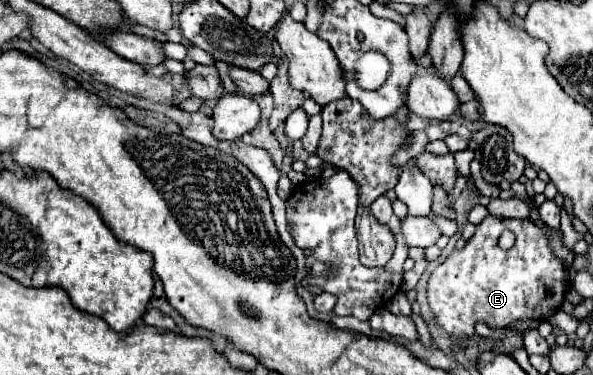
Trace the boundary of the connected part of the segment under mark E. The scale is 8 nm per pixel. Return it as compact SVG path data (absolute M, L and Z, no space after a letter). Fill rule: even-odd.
M487 214L483 222L477 226L475 234L467 240L467 244L461 250L453 250L445 262L441 262L429 276L427 282L427 302L431 306L431 312L435 316L435 322L455 340L467 340L473 338L475 324L485 322L491 330L509 328L511 322L523 322L523 320L549 320L565 300L565 294L569 292L571 282L567 280L567 268L561 262L561 258L555 256L555 252L549 246L549 240L545 238L543 230L533 224L529 218L497 218L493 214ZM503 230L511 230L515 234L515 244L509 250L499 248L497 240Z

